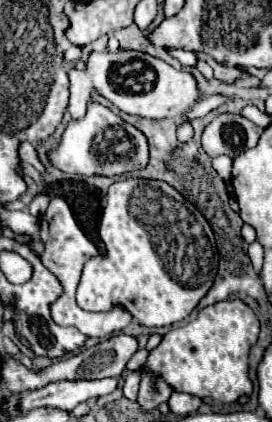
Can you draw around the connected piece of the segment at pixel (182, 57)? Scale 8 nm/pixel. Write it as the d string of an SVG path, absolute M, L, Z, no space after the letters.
M167 47L167 51L169 51L171 57L175 57L179 63L183 63L187 67L193 67L195 61L197 61L193 51L185 51L185 49L179 49L179 47Z

